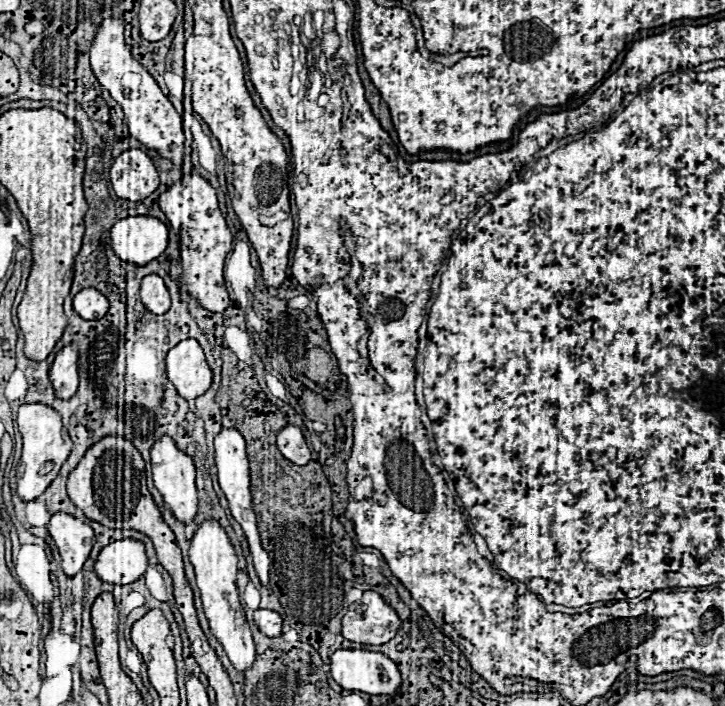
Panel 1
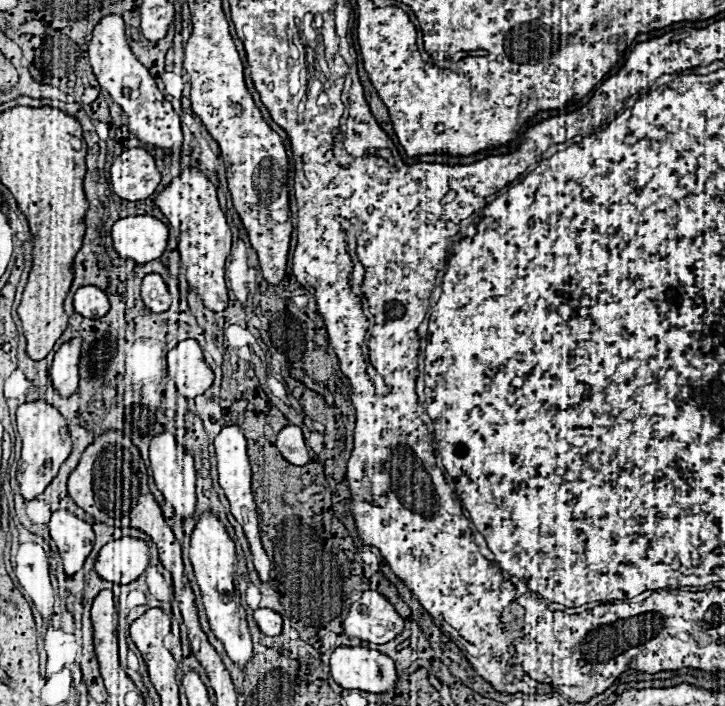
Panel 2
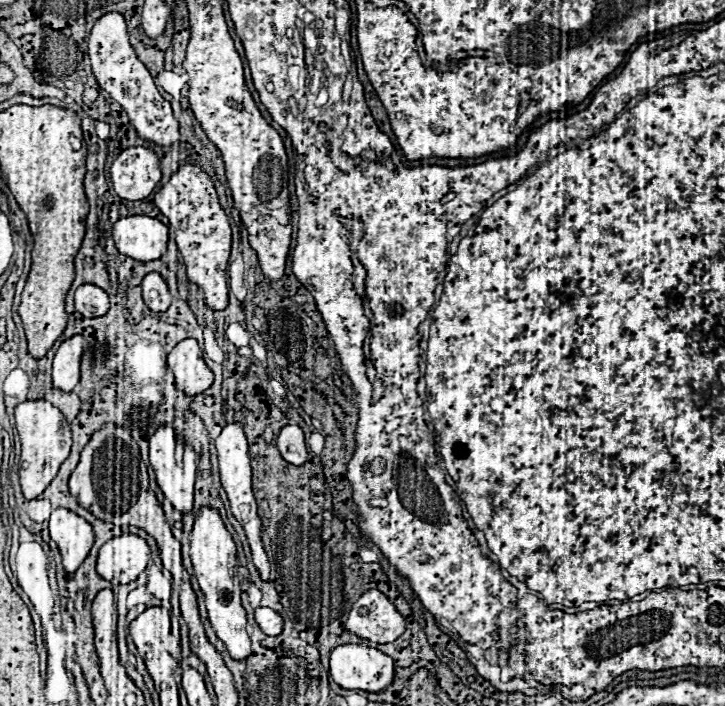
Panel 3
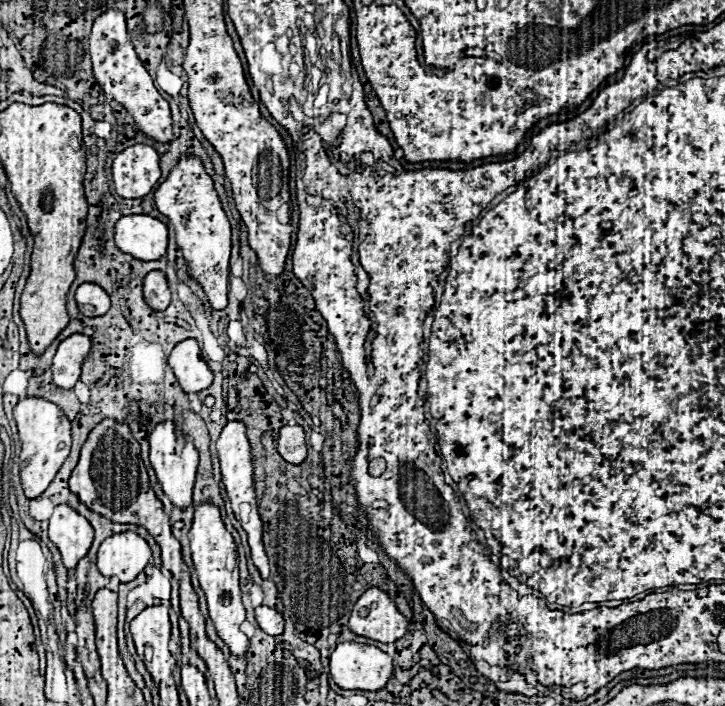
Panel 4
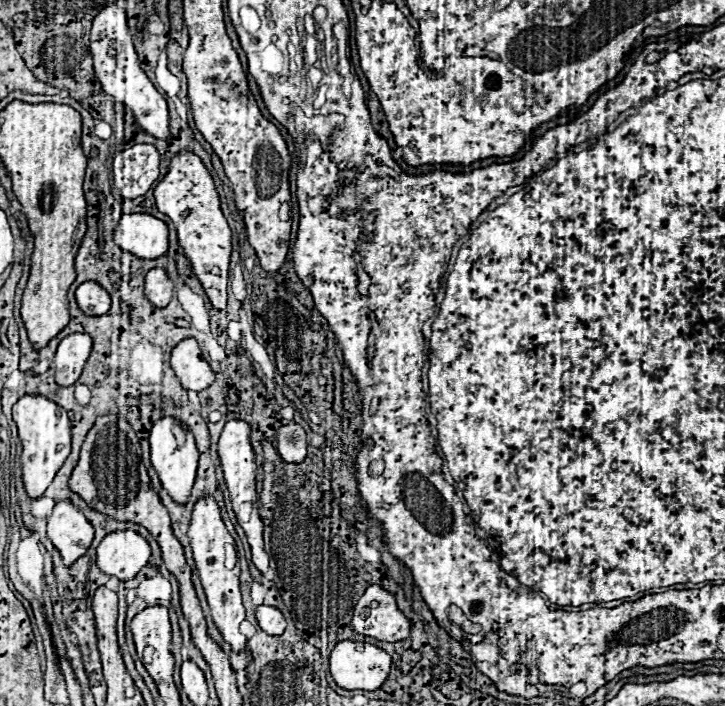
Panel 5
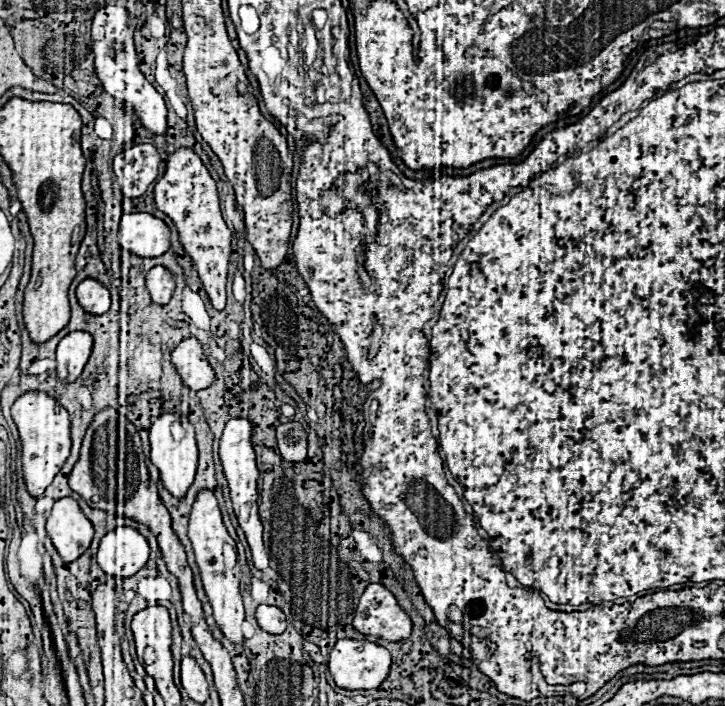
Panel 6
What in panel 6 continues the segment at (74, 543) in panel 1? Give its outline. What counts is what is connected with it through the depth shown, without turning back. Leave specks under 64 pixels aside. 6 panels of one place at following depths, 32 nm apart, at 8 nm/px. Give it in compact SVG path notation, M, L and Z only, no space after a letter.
M60 498L54 502L46 530L64 562L72 562L84 554L94 536L90 520L74 498Z

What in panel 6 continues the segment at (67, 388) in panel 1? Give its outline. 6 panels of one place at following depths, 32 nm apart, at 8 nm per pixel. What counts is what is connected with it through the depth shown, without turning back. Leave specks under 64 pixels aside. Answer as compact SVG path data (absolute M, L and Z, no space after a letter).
M74 330L68 336L64 336L56 350L58 378L64 380L66 384L74 382L82 374L82 368L88 362L90 352L92 352L92 334Z

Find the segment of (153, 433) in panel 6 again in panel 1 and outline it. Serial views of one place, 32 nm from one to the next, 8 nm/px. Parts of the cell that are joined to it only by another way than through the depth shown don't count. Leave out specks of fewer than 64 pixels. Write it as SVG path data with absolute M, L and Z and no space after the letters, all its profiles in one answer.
M162 436L158 438L152 448L150 448L150 460L152 460L152 476L154 476L154 484L160 490L164 502L170 506L172 514L180 520L180 522L192 522L198 510L198 494L196 494L196 484L194 484L194 464L192 458L188 454L184 454L182 450L176 448L174 440L170 436Z

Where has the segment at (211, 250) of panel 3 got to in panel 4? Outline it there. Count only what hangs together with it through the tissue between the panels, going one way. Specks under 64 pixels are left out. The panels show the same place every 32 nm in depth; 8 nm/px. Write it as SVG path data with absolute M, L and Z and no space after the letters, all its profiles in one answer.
M180 156L168 178L156 188L154 200L158 210L176 226L176 242L188 262L190 276L200 282L208 302L214 310L224 310L228 288L228 260L230 260L230 224L220 206L212 178L206 174L200 158Z

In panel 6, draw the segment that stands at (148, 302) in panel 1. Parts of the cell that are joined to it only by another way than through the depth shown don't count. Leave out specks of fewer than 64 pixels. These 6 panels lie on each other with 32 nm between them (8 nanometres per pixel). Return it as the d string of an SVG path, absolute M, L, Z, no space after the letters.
M156 266L146 274L146 288L150 292L152 302L164 306L170 302L174 288L176 288L176 280L172 276L172 272L164 266Z

